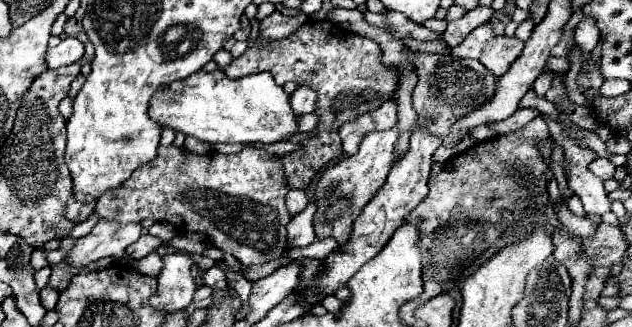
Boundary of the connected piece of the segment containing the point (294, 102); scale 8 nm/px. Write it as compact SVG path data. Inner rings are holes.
M299 87L293 95L291 95L291 107L297 115L305 115L305 113L313 113L315 111L315 103L317 103L317 95L311 87Z

